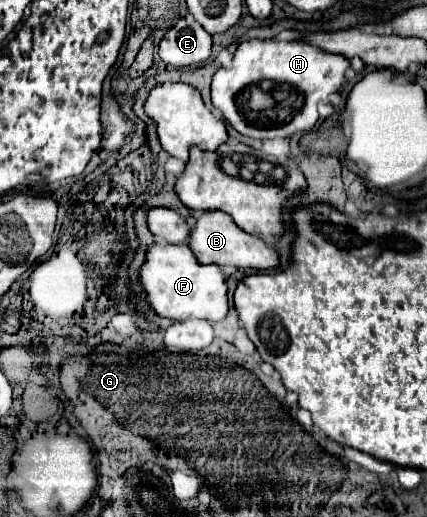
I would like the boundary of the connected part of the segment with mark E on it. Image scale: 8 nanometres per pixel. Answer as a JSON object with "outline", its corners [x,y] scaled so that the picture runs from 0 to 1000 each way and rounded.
{"outline":[[[447,33],[415,41],[372,83],[377,114],[400,130],[447,130],[471,126],[494,110],[499,72]]]}

